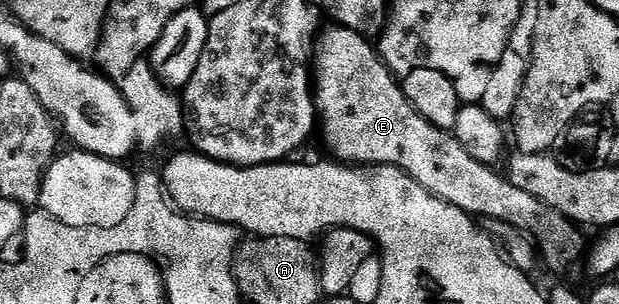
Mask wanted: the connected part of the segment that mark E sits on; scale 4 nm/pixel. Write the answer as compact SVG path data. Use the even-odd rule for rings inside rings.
M340 26L329 27L333 28L326 27L315 41L315 103L319 132L325 135L325 144L337 155L334 157L338 161L350 166L386 164L401 168L411 178L415 178L415 182L419 182L423 190L446 200L451 206L459 206L459 210L470 216L486 216L486 221L502 220L515 226L532 239L539 249L544 267L546 264L553 272L565 272L580 256L582 259L587 244L577 237L578 225L539 198L531 198L527 190L519 190L519 186L511 183L502 173L500 176L496 167L475 162L475 158L471 158L471 154L463 150L452 131L436 128L434 124L427 122L427 118L423 118L413 109L411 102L407 102L404 87L381 60L378 49L372 43L369 45L362 33Z

